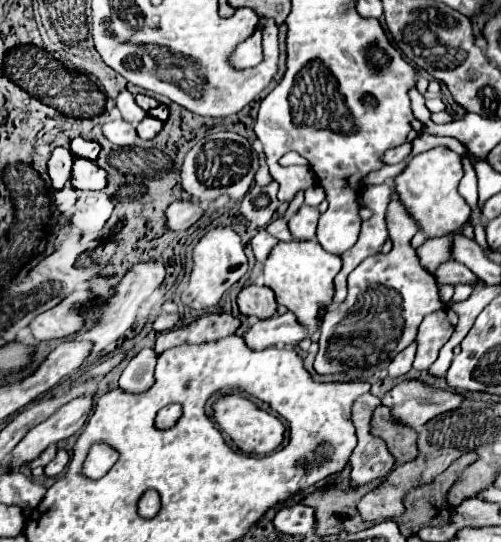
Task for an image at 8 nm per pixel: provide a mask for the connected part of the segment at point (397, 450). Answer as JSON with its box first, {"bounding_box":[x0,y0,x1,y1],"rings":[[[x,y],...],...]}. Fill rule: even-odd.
{"bounding_box":[372,406,418,466],"rings":[[[378,406],[372,424],[374,424],[374,434],[386,440],[390,454],[396,458],[396,466],[416,458],[418,432],[404,428],[404,424],[394,424],[394,420],[390,420],[390,408]]]}

